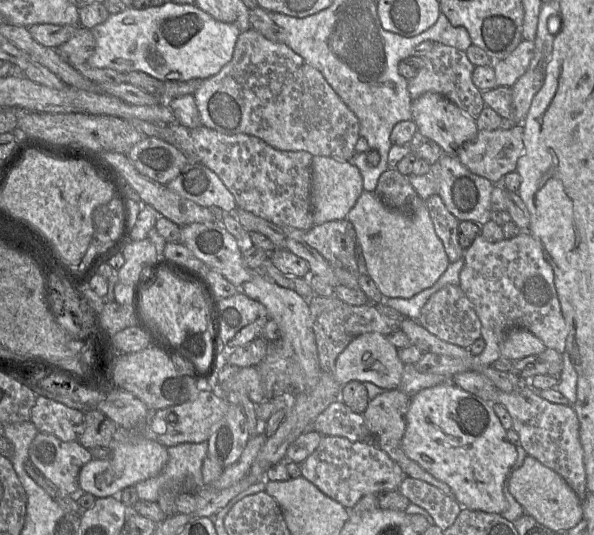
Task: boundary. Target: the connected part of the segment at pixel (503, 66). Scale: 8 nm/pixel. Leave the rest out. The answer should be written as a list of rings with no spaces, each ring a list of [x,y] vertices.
[[[523,40],[505,59],[494,61],[497,86],[511,87],[526,72],[535,54],[535,42]]]

